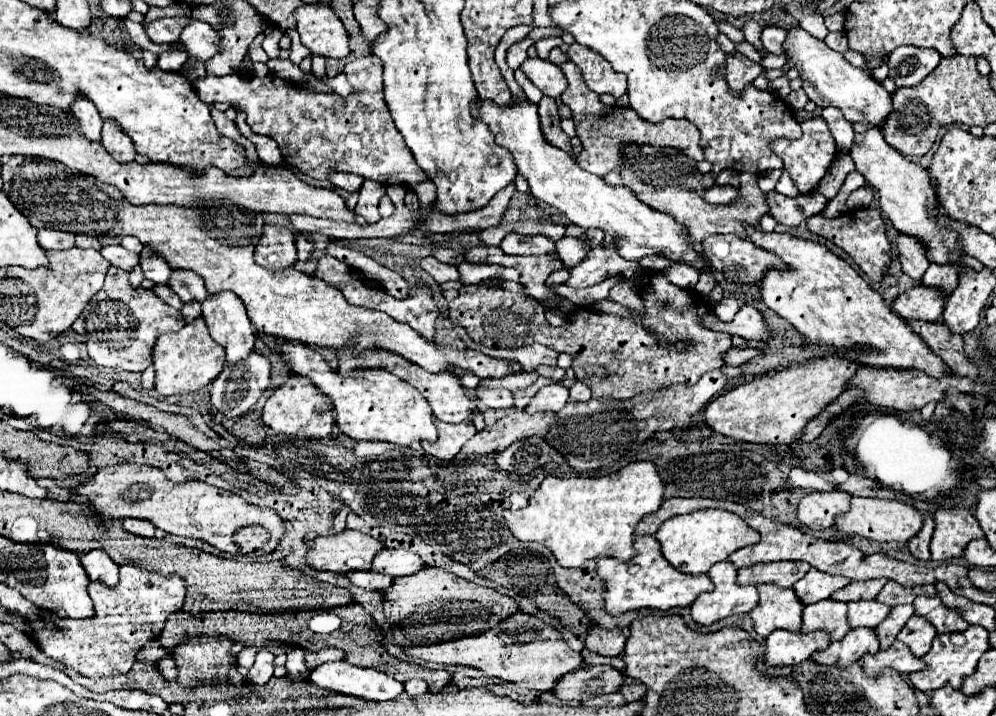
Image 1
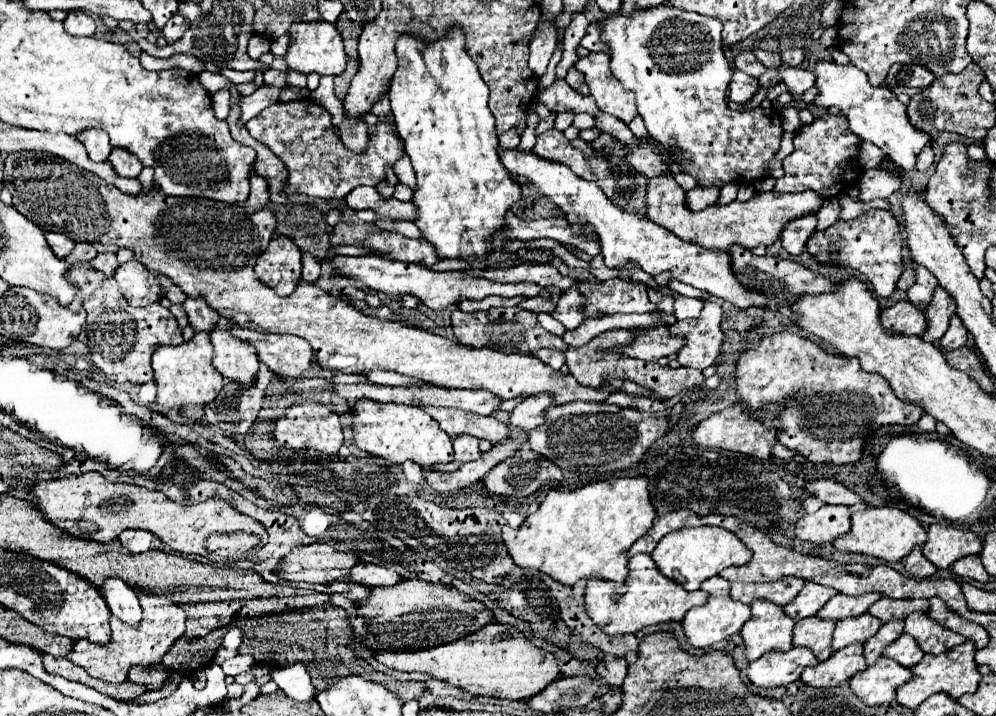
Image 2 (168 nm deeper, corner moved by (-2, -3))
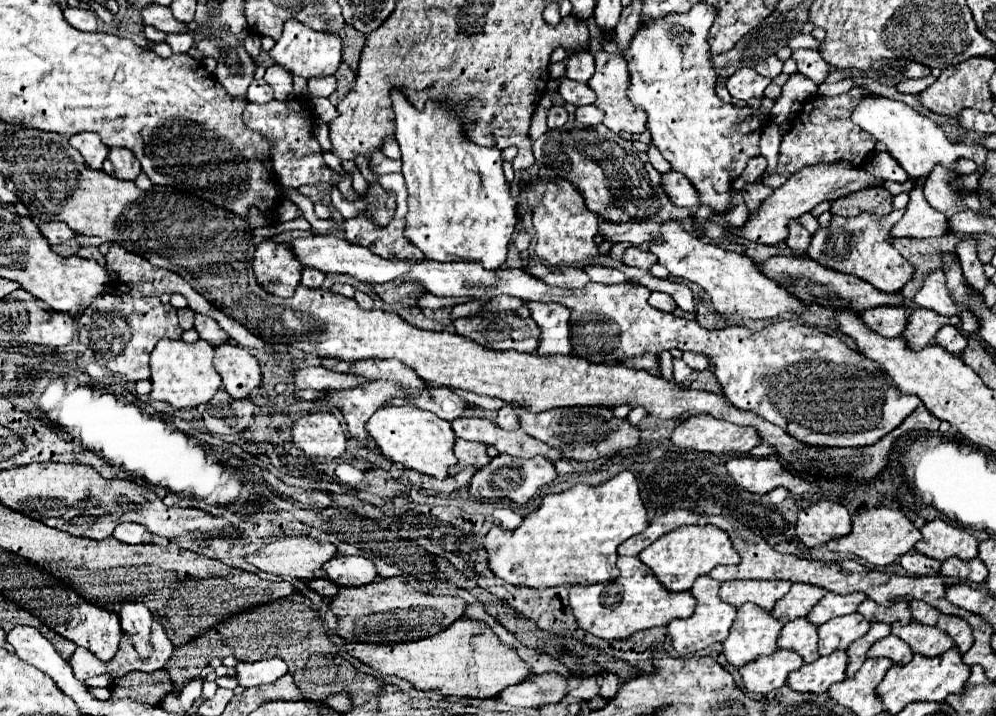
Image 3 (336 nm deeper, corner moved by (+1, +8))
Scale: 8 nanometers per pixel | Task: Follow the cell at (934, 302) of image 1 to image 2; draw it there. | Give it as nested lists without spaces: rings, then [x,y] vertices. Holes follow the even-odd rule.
[[[896,302],[894,306],[882,310],[880,324],[890,334],[922,336],[926,328],[924,312],[916,310],[910,302]]]

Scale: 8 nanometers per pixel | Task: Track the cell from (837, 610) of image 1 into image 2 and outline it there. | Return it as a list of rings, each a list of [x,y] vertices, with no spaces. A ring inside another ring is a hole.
[[[810,616],[808,620],[800,620],[794,626],[792,646],[810,648],[814,652],[814,656],[820,662],[824,662],[832,656],[832,648],[830,648],[832,628],[834,628],[832,620],[820,620],[816,616]]]

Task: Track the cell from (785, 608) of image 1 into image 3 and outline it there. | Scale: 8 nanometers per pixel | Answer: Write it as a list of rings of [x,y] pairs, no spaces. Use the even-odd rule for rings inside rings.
[[[753,603],[741,605],[731,625],[731,633],[723,641],[727,661],[741,667],[759,655],[775,653],[781,627],[783,623],[777,621],[769,611],[757,609]]]

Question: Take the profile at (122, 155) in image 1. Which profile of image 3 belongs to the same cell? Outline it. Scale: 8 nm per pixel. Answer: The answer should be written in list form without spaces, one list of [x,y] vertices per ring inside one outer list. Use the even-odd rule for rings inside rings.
[[[111,149],[109,151],[109,161],[113,163],[115,177],[125,179],[125,181],[135,181],[135,177],[141,173],[141,165],[129,149]]]

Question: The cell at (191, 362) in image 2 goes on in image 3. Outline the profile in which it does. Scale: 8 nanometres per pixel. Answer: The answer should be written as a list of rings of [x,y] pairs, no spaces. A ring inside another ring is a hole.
[[[161,339],[151,351],[151,399],[165,401],[175,409],[197,407],[207,403],[221,385],[219,373],[213,369],[213,345],[199,339],[195,343],[185,343],[181,339]]]

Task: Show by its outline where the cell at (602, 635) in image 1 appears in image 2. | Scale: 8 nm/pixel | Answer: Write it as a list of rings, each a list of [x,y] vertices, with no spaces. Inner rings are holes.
[[[614,658],[614,660],[608,660],[608,662],[600,662],[596,666],[596,672],[600,678],[606,680],[608,686],[612,688],[620,688],[624,678],[626,678],[626,670],[628,670],[628,664],[626,664],[626,658]]]

